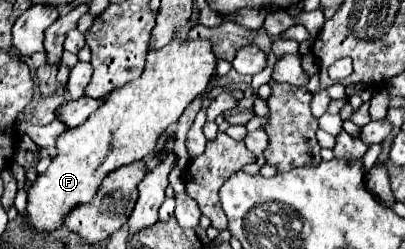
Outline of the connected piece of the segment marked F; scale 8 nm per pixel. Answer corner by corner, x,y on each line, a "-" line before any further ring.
190,20
168,46
148,50
146,68
138,80
116,88
100,104
100,110
88,118
88,122
66,130
56,140
58,154
52,158
50,168
44,174
38,174
36,182
28,188
26,220
32,228
40,232
60,228
64,216
76,204
90,202
90,198
94,198
104,176
124,164
152,154
158,138
172,128
186,106
206,90
216,70
216,56
212,54
208,40
186,42
186,32
192,26
194,22

